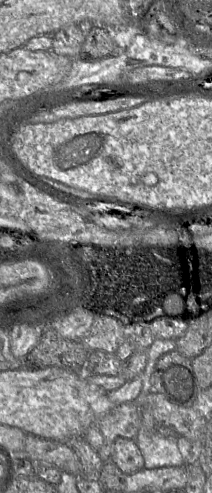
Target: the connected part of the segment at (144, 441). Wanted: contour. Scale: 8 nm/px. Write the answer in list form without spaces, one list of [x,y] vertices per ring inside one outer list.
[[[141,420],[141,428],[134,440],[143,455],[146,469],[185,465],[177,445],[178,436],[162,437],[149,432],[142,427]]]

